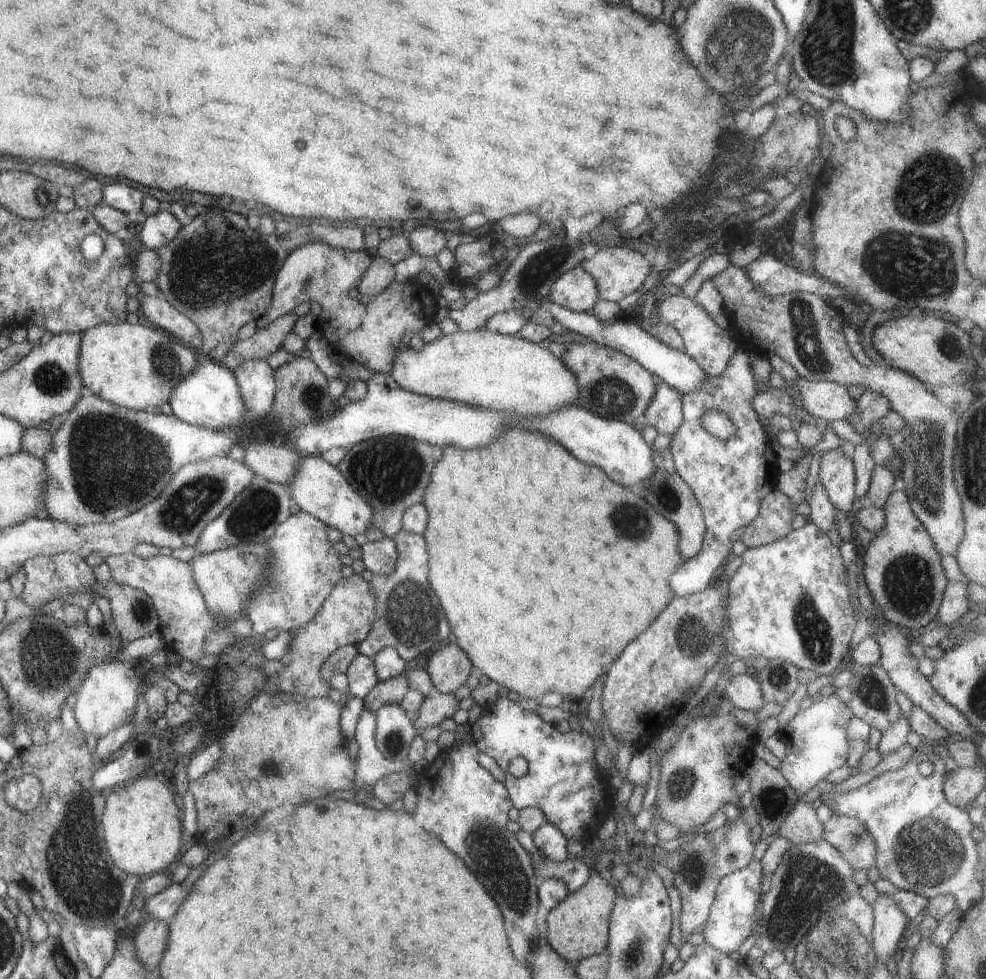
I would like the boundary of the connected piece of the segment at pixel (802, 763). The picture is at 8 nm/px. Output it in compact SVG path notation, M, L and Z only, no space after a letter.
M825 689L817 702L813 701L809 708L797 710L783 729L776 731L776 737L785 744L784 756L777 769L797 798L846 762L845 722L849 718L852 718L851 710L837 699L835 690Z

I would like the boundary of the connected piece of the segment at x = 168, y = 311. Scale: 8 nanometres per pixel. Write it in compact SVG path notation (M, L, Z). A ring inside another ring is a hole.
M139 295L139 309L137 313L145 316L147 324L155 329L165 330L173 336L177 336L185 346L191 346L191 349L199 351L201 339L198 327L179 314L175 308L171 308L165 300L157 296Z

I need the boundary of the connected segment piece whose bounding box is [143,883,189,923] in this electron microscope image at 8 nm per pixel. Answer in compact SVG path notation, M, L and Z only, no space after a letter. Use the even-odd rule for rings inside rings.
M172 883L158 894L145 899L143 909L153 920L167 923L169 916L175 914L175 910L183 904L183 900L189 894L189 886Z

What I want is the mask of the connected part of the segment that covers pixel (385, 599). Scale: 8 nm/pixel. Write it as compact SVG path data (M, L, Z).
M400 529L392 540L397 552L393 570L389 574L364 574L369 592L375 596L375 618L365 638L355 647L358 654L371 658L383 648L393 648L401 660L411 665L451 639L449 624L425 580L427 554L423 538Z

